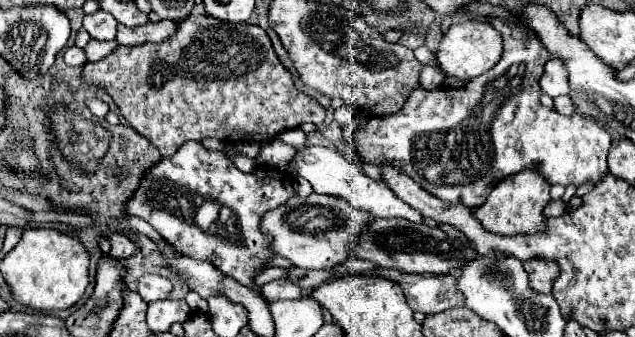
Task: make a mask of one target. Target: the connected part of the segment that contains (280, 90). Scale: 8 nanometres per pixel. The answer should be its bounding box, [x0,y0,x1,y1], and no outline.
[84,16,324,156]

